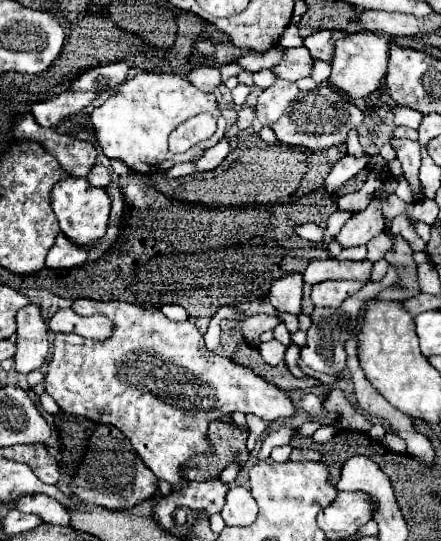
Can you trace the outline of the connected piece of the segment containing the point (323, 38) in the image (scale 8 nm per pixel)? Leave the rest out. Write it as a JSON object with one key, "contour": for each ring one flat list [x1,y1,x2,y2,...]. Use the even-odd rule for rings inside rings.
{"contour":[[332,29,316,31,316,33,312,33,304,39,304,45,308,47,308,51,314,59,332,61,332,57,334,57,334,37,336,39,346,37,346,31,332,31]]}

